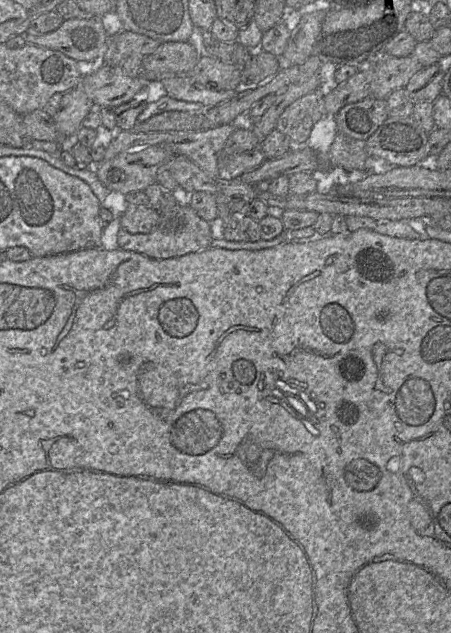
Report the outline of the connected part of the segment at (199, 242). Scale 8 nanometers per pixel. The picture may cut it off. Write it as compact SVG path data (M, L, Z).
M180 195L179 203L169 210L163 210L158 226L150 233L131 234L121 228L117 236L118 247L153 259L173 258L208 248L213 240L210 224L186 204L187 197L188 195Z

